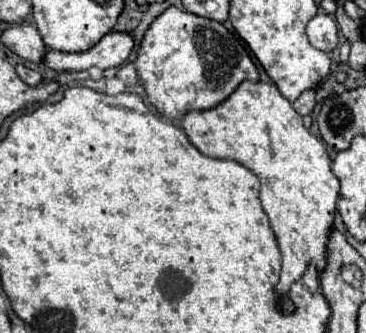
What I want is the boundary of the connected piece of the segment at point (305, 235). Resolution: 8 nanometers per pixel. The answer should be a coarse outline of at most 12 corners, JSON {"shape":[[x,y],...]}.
{"shape":[[274,83],[188,111],[200,153],[260,179],[286,295],[320,273],[340,185]]}

